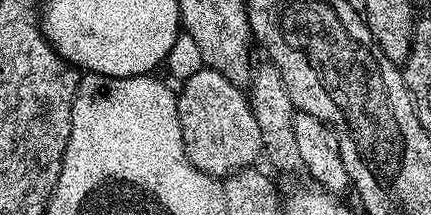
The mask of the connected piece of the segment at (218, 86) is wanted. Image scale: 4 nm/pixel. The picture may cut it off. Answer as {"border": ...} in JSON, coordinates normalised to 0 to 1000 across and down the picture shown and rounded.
{"border":[[[506,316],[457,326],[411,423],[413,535],[432,726],[464,800],[522,837],[592,767],[608,716],[608,637],[578,451]]]}

